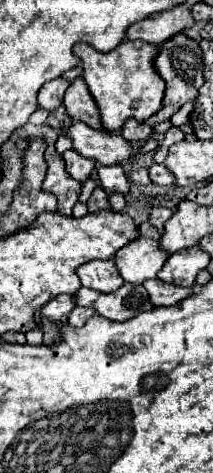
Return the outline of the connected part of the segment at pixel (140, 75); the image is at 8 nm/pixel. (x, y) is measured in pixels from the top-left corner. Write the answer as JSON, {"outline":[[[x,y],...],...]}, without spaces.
{"outline":[[[123,40],[115,50],[103,54],[97,52],[89,44],[75,44],[73,54],[83,62],[83,80],[87,82],[99,112],[101,112],[101,122],[107,132],[117,132],[125,124],[127,118],[135,118],[139,122],[145,122],[151,118],[163,102],[163,92],[165,92],[165,82],[163,78],[155,72],[153,60],[159,52],[159,46],[147,44],[147,42],[131,42]]]}

